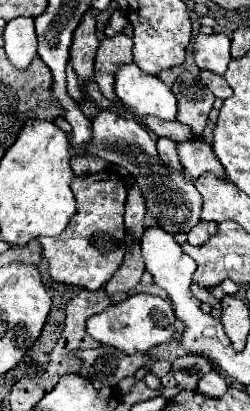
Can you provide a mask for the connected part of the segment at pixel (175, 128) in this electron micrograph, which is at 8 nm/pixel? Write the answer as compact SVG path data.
M149 116L147 120L143 120L157 136L167 136L173 142L185 142L185 140L195 140L195 134L191 132L191 128L187 128L185 124L173 120L173 122L163 122L163 120L155 120L153 116Z

